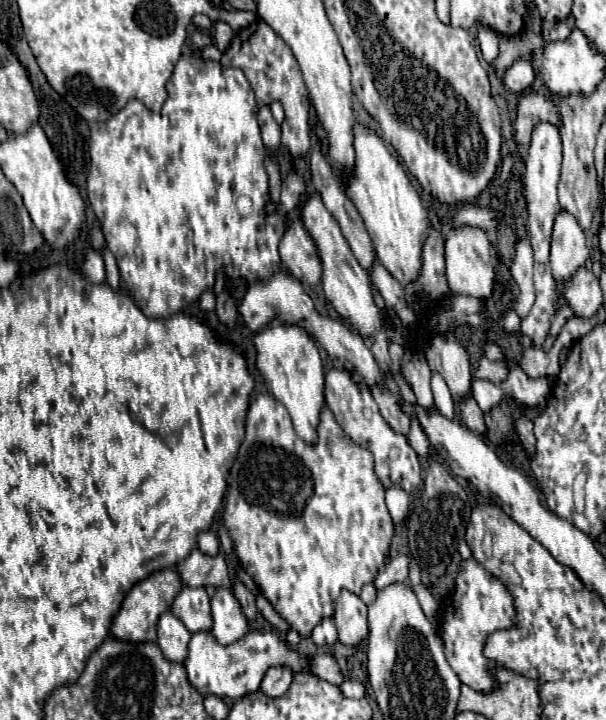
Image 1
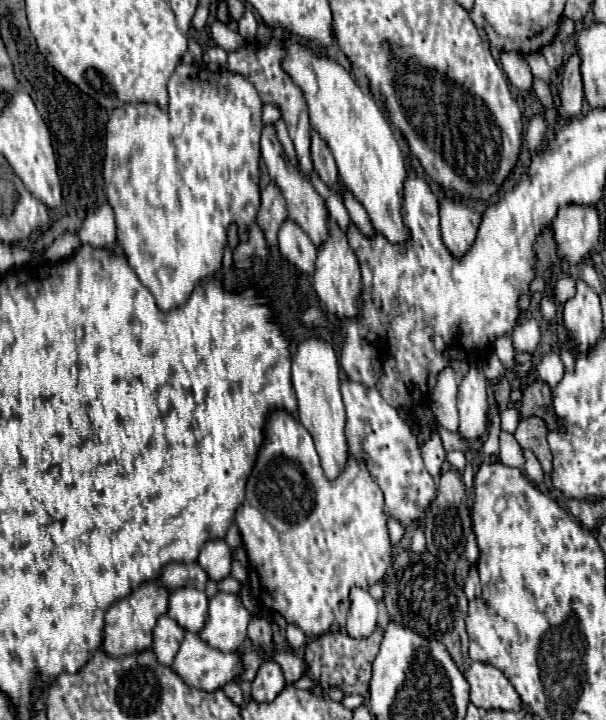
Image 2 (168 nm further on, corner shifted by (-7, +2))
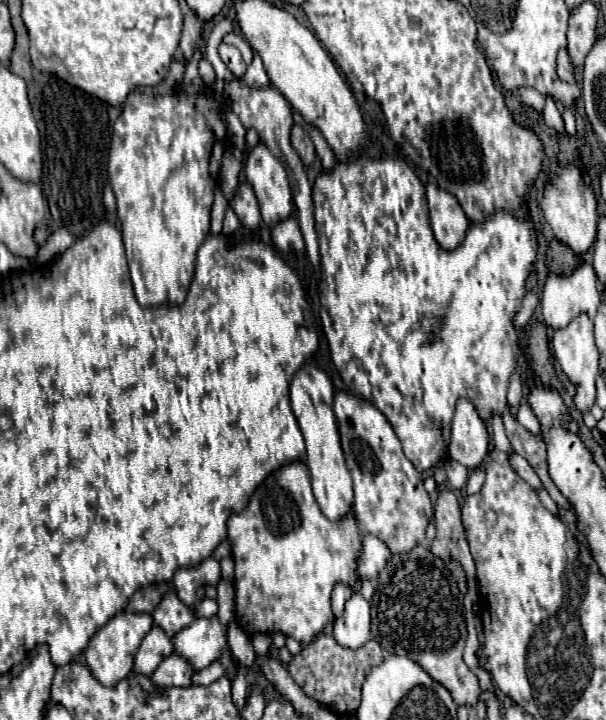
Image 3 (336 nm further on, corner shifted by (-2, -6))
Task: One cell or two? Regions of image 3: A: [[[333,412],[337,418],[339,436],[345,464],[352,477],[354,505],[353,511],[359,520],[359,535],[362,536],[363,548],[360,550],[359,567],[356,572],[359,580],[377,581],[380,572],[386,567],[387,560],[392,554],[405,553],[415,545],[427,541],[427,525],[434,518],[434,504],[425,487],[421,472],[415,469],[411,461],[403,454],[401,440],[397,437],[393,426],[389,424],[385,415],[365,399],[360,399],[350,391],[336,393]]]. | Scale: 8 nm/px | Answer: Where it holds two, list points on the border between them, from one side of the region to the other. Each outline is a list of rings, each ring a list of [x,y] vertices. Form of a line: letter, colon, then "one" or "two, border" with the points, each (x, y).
A: two, border (362, 538), (366, 534), (374, 534), (385, 543), (391, 554)

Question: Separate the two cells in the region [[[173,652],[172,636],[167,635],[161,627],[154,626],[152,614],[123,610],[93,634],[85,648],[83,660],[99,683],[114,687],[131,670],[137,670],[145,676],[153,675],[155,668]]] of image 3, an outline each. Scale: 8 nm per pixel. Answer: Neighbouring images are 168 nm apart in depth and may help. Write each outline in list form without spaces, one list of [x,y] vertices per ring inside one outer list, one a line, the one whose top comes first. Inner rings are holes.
[[[123,610],[109,619],[106,625],[103,625],[93,634],[83,656],[84,662],[86,662],[95,679],[105,687],[114,687],[118,681],[127,677],[127,674],[134,670],[135,654],[139,649],[139,644],[152,627],[154,627],[154,622],[150,613]]]
[[[154,626],[139,644],[135,654],[134,670],[145,676],[151,676],[163,659],[173,655],[173,652],[172,636],[167,635],[161,627]]]

